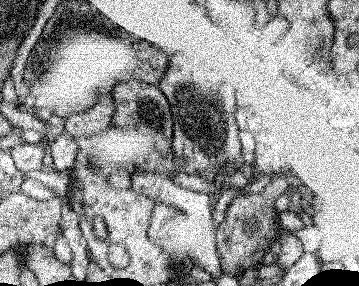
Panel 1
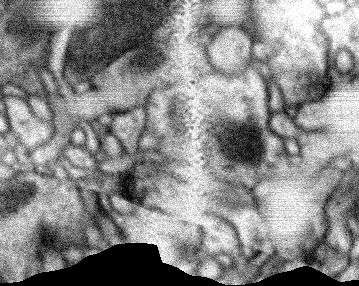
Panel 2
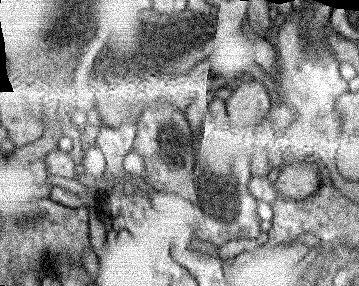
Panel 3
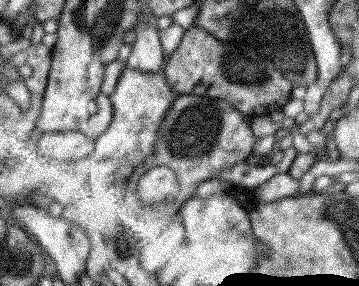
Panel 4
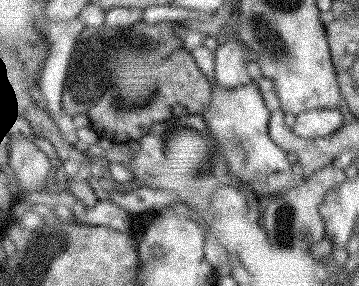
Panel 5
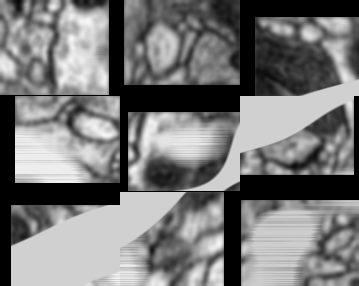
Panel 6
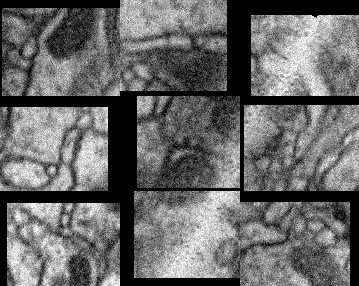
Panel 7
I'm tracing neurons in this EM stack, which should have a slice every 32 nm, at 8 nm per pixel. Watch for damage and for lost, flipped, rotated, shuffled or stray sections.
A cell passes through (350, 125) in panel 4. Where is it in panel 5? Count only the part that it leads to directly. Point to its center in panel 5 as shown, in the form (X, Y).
(30, 166)

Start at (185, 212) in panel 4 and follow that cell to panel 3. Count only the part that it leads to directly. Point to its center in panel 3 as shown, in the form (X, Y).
(123, 206)

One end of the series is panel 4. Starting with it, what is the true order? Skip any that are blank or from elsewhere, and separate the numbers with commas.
4, 5, 7, 6, 2, 3, 1

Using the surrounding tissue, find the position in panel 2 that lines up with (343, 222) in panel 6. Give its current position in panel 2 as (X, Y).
(77, 141)

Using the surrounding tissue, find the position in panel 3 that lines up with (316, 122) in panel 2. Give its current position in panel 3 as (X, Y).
(294, 192)

